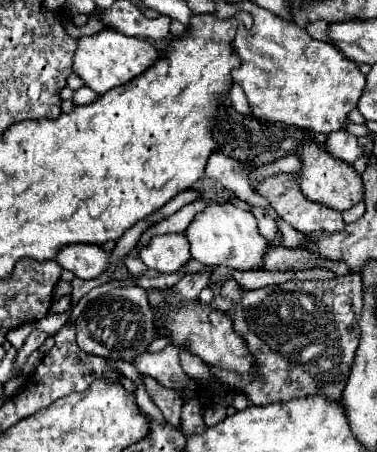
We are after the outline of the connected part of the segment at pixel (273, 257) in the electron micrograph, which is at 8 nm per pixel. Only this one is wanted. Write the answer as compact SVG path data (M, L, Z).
M268 245L266 253L262 257L262 271L306 271L306 269L328 269L336 273L338 277L348 275L352 269L340 259L340 261L330 261L322 259L318 253L298 249L298 247L284 247L284 245Z

